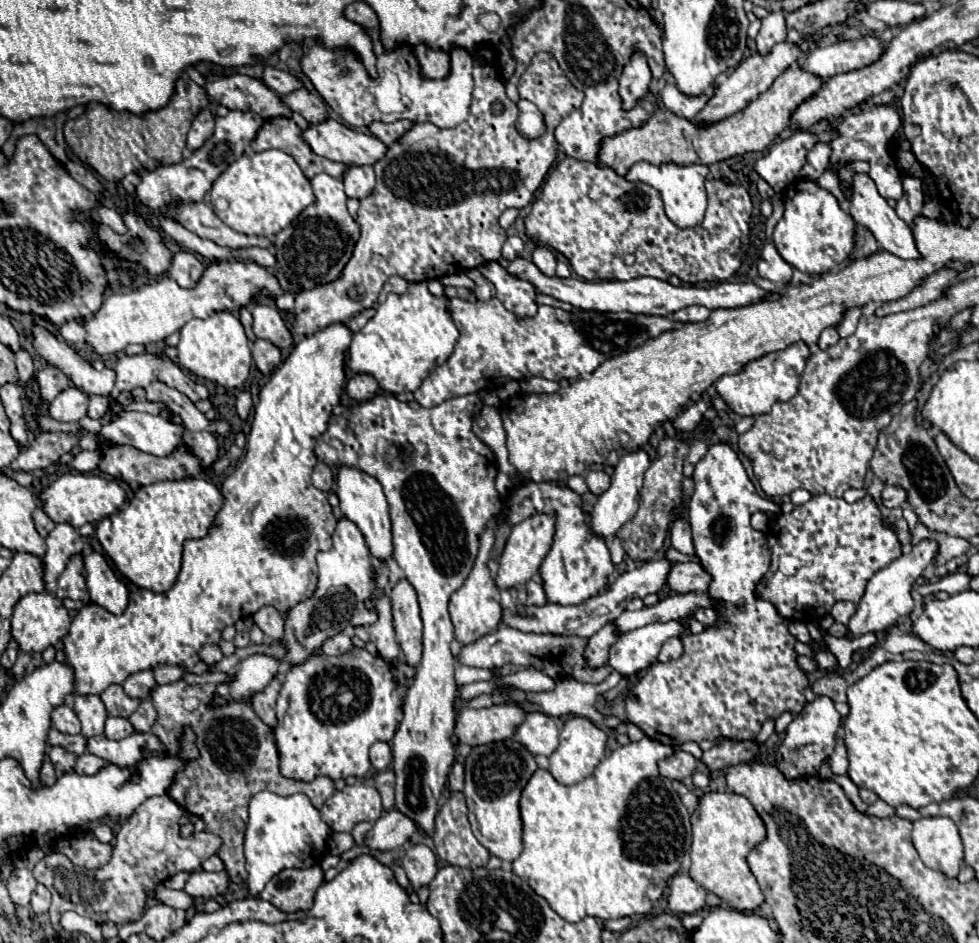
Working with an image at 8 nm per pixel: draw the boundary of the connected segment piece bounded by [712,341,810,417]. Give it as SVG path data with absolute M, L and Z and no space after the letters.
M798 341L794 345L788 345L782 351L774 351L768 355L762 355L760 359L754 359L742 367L742 371L734 375L724 375L720 381L712 385L712 389L726 401L726 405L742 417L758 417L770 411L770 407L776 401L788 401L796 395L798 391L798 381L800 375L806 367L806 361L810 357L808 347Z

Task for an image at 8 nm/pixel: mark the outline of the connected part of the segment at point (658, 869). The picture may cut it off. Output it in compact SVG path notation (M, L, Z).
M644 737L638 743L628 743L624 747L618 747L616 751L612 751L608 757L604 757L600 761L600 765L596 767L596 771L588 779L582 779L580 783L574 783L574 785L562 785L562 783L558 783L550 775L550 771L536 769L536 773L532 775L532 779L528 779L528 783L526 783L522 795L520 795L522 845L524 845L524 849L522 849L520 857L512 863L512 871L516 875L520 875L520 879L524 879L540 897L544 897L550 903L550 907L560 917L564 917L566 921L572 921L572 923L578 923L578 921L582 921L588 915L606 921L606 919L618 919L618 917L636 915L636 913L650 913L654 902L663 896L668 879L680 869L680 853L686 853L686 839L692 835L688 809L682 805L682 801L678 797L678 811L674 811L674 789L672 789L672 781L666 779L666 777L662 777L658 773L658 759L664 759L664 757L668 757L672 753L674 753L674 749L670 745L664 745L660 741L654 741L654 739Z

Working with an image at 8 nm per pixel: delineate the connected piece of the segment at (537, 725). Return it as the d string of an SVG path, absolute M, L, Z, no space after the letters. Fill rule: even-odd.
M534 711L526 713L526 719L520 727L516 727L512 739L528 747L532 755L546 755L550 757L552 751L558 747L558 727L554 719L546 713Z

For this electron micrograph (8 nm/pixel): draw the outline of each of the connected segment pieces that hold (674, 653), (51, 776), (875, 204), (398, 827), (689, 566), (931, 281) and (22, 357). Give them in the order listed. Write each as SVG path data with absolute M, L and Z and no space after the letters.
M672 637L668 639L664 645L662 645L662 651L660 651L660 661L666 663L666 661L672 661L672 659L678 659L682 655L682 641L678 637Z
M44 759L42 763L42 769L40 769L40 783L42 785L52 785L56 781L56 773L54 773L54 767L48 759Z
M856 175L854 179L854 185L852 189L844 189L846 193L846 199L850 203L850 215L852 219L858 223L858 225L864 225L868 227L876 241L880 243L880 247L900 259L920 259L920 251L916 249L916 241L914 241L914 235L912 235L912 229L910 225L906 225L898 215L896 211L886 203L884 197L880 197L880 193L876 191L872 179L868 175Z
M392 809L374 823L374 827L368 831L364 839L364 845L368 845L370 849L390 851L390 849L402 847L404 841L408 841L416 829L418 825L412 819Z
M674 563L668 575L668 587L676 593L706 593L710 581L700 563Z
M944 267L932 275L928 275L926 279L922 279L920 285L916 285L906 297L900 297L896 301L884 303L880 305L874 315L876 317L884 317L890 313L900 313L900 311L908 311L908 309L916 309L916 307L924 307L924 303L932 303L932 299L940 299L940 295L944 295L944 291L948 291L950 283L958 277L956 269Z
M18 349L16 351L16 367L18 367L18 373L20 373L20 379L22 381L28 381L34 377L34 363L32 363L32 357L26 349Z

